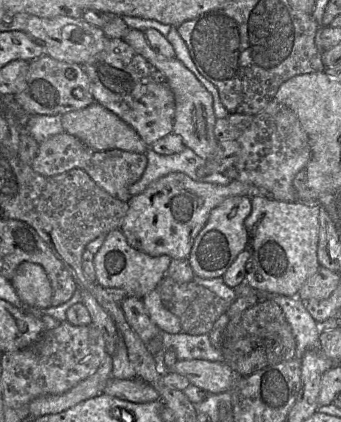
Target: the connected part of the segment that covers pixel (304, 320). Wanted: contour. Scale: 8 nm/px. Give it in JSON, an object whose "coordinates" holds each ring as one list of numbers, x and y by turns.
{"coordinates":[[266,294,260,300,263,299,273,300,282,309,296,341,296,358,300,359,308,350,319,348,321,328,306,310,305,302,299,297,278,294]]}

